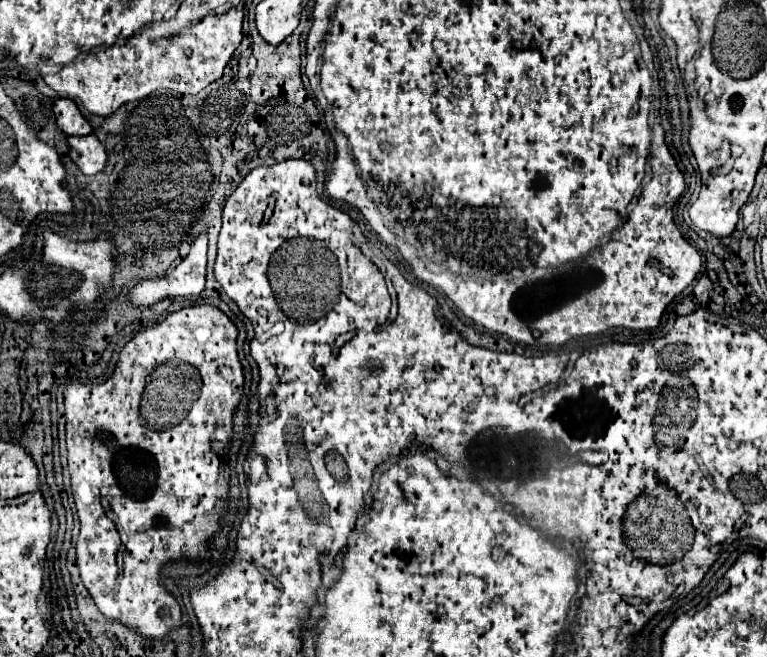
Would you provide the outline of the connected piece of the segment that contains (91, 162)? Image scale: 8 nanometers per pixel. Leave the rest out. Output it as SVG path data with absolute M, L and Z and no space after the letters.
M82 135L82 137L68 137L70 145L70 159L78 165L84 175L96 175L106 165L106 149L96 139L96 135Z

